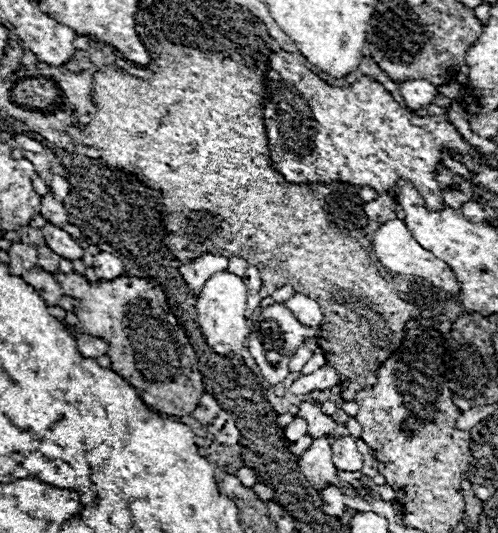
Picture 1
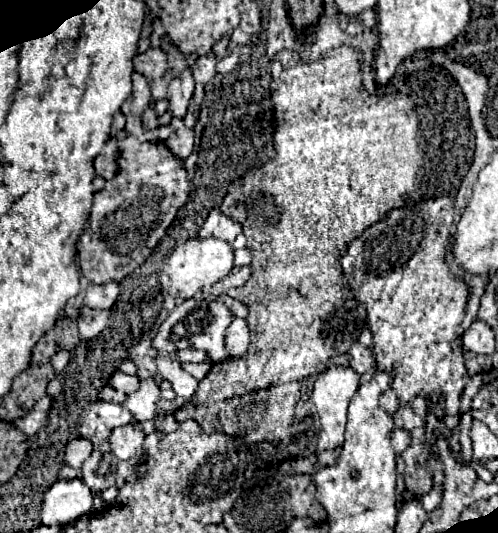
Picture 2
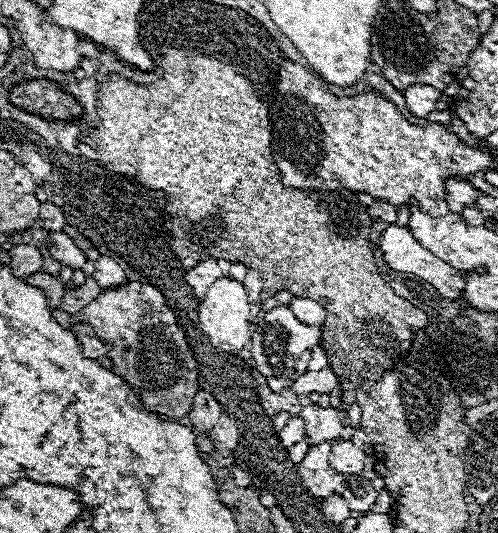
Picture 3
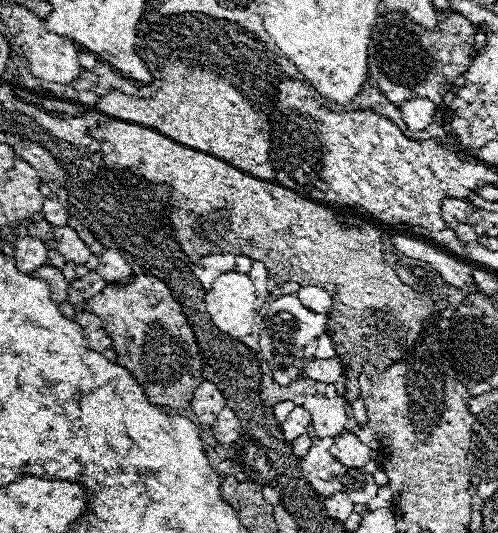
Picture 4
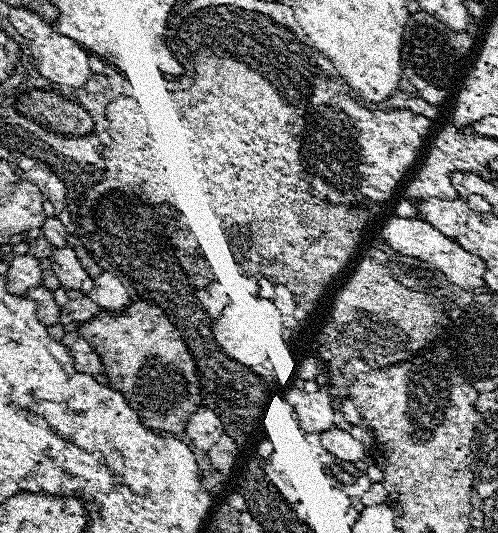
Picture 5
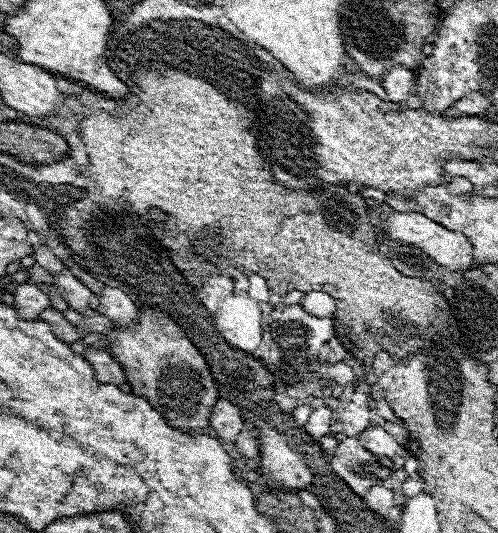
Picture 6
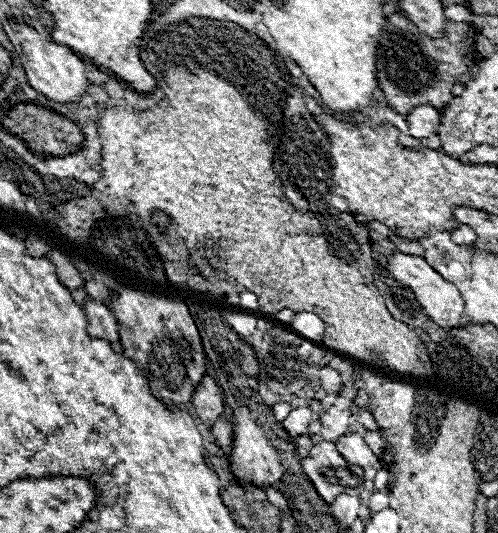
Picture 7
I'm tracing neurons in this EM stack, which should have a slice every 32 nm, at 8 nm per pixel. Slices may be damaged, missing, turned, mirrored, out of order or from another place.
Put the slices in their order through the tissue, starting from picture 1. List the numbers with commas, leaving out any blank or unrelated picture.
1, 2, 3, 4, 5, 6, 7

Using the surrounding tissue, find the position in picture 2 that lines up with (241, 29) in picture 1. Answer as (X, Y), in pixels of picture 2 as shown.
(456, 149)

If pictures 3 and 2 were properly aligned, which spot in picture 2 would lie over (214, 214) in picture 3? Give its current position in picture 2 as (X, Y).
(279, 211)

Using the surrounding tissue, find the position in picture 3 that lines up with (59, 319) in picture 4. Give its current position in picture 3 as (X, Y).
(56, 327)

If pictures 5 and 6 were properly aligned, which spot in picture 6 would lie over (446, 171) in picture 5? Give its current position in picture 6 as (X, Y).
(431, 157)

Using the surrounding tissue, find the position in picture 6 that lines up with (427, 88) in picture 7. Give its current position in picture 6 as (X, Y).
(398, 52)

